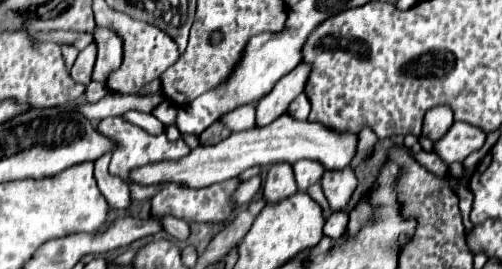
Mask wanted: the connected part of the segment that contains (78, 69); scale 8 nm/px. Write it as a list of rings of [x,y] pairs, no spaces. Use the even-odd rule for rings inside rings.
[[[91,44],[89,48],[81,50],[73,68],[70,70],[70,75],[72,79],[77,82],[77,80],[84,85],[87,85],[91,79],[91,71],[93,69],[93,64],[95,64],[95,44]]]

